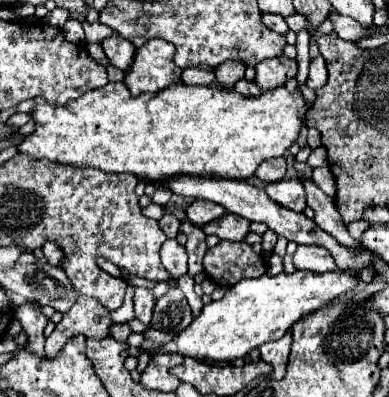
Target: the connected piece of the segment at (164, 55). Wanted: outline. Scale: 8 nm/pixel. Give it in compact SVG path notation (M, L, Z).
M151 39L135 51L135 61L125 73L125 85L133 95L159 93L181 81L181 69L173 61L175 47L161 39Z

